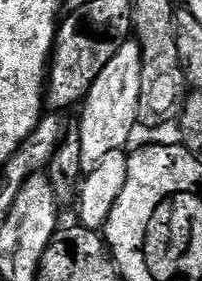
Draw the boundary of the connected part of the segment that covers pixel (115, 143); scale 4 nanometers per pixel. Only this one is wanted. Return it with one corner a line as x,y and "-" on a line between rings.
130,39
119,47
115,59
99,71
99,79
91,87
80,106
81,126
76,130
79,135
79,147
83,151
83,159
87,163
96,163
116,149
124,150
133,128
138,128
139,114
137,108
141,102
141,80
143,67
141,66
141,47
136,40

